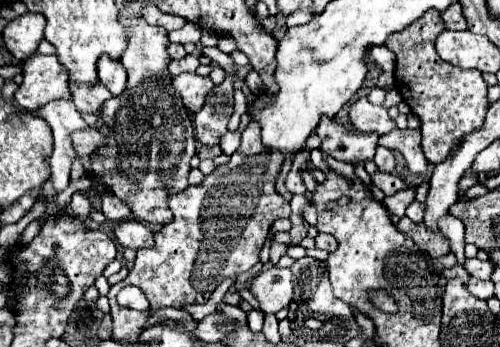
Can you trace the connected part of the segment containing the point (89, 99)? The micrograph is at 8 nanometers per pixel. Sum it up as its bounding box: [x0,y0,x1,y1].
[71,84,111,116]

